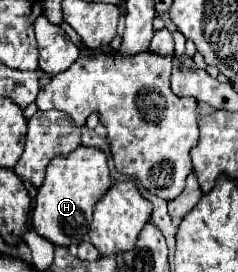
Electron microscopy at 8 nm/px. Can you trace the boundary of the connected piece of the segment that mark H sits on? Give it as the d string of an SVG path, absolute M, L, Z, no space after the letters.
M80 145L74 153L52 159L46 169L46 179L38 189L36 205L32 211L34 231L54 245L68 247L72 243L82 243L92 223L92 209L110 185L112 177L108 169L108 159L98 147Z

